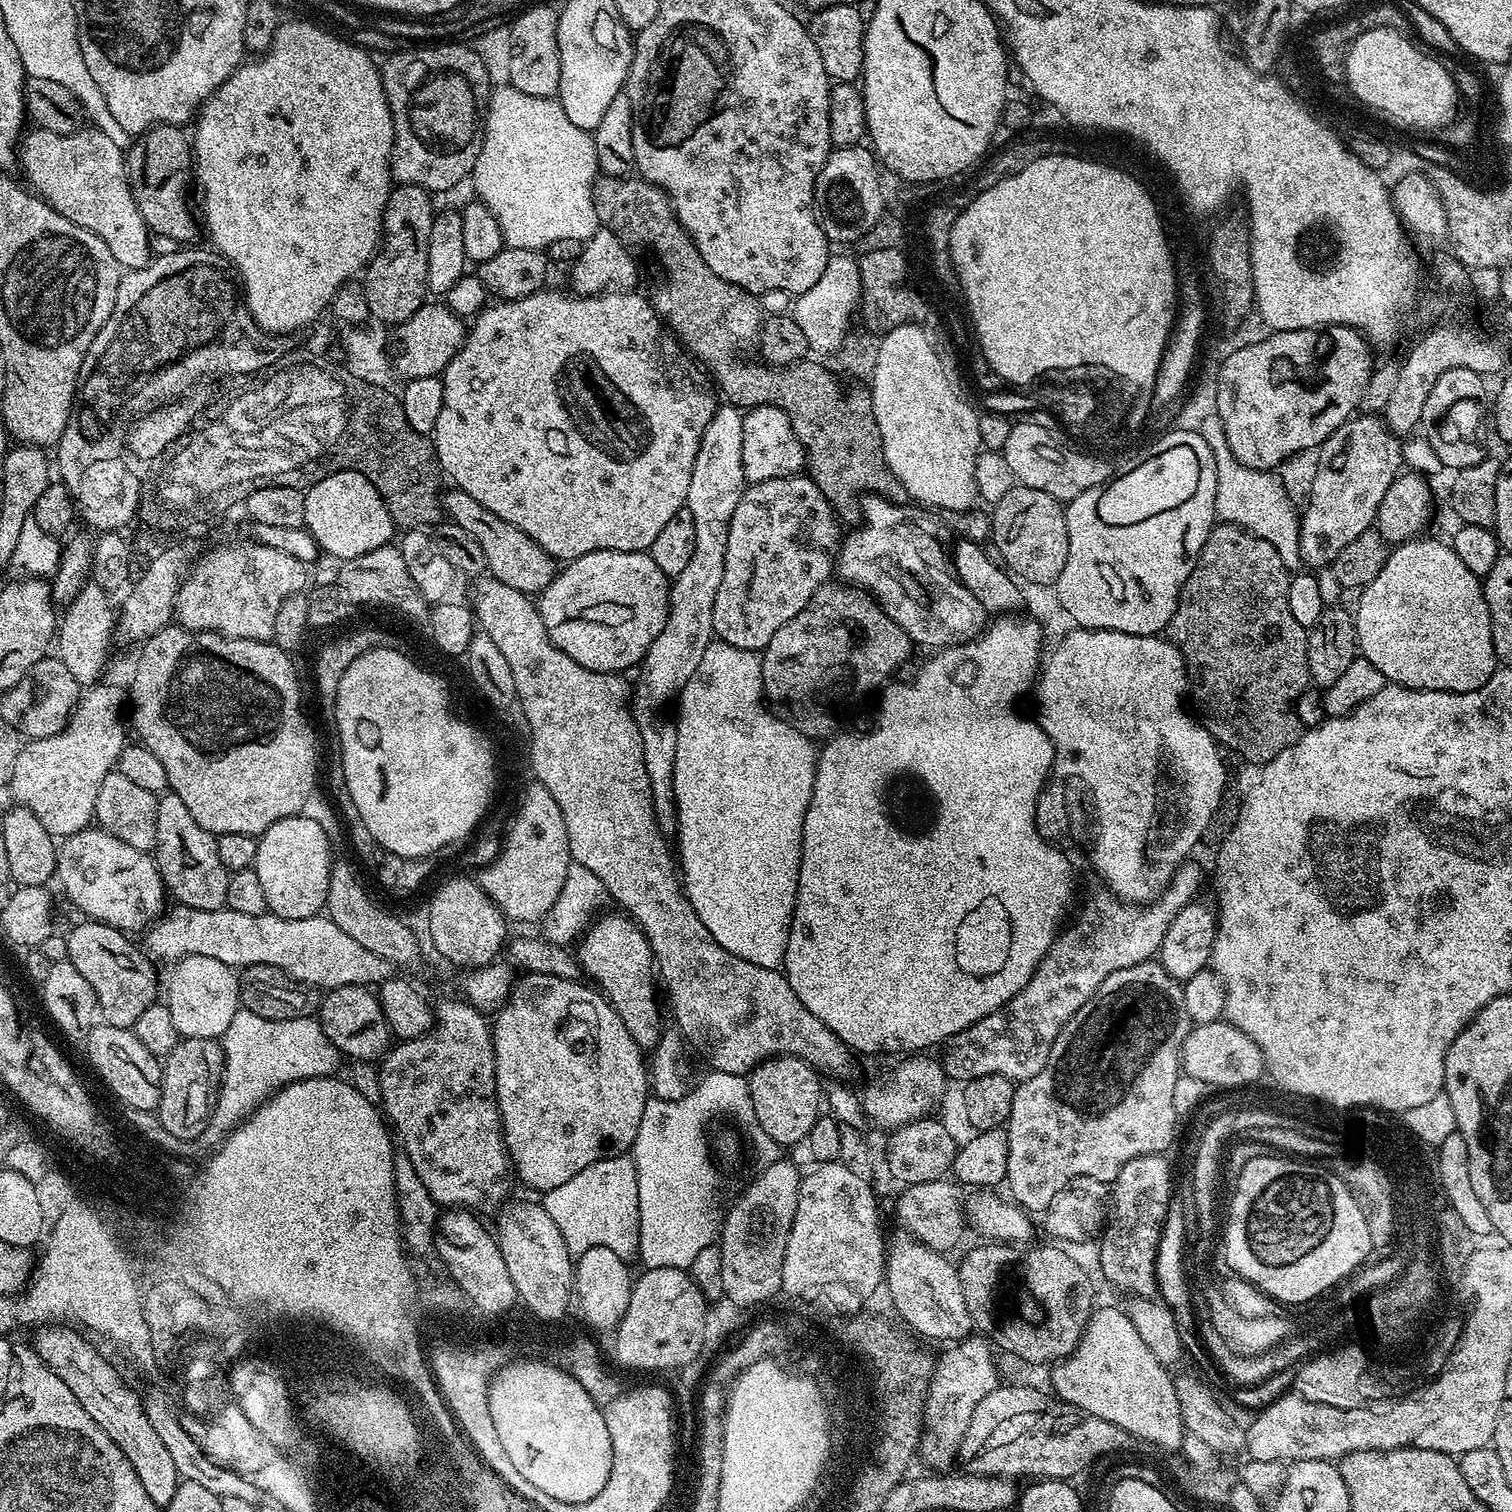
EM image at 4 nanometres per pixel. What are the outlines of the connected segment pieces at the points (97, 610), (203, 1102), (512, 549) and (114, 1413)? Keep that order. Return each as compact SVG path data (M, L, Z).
M97 582L85 584L78 598L65 607L57 625L54 640L56 658L82 688L92 687L103 679L110 638L114 636L116 630L116 612L111 608L108 597L101 584Z
M184 1038L169 1054L162 1064L160 1081L160 1107L158 1115L160 1124L174 1134L181 1142L188 1142L195 1136L208 1132L208 1120L212 1117L212 1108L216 1104L216 1094L220 1091L220 1079L224 1073L224 1049L219 1039Z
M449 487L442 496L442 508L450 515L451 523L462 526L466 534L471 534L482 546L482 554L486 554L486 569L498 582L506 582L506 586L514 586L514 590L539 594L550 586L550 582L558 571L557 561L553 560L534 538L530 538L518 526L506 522L506 518L498 518L494 510L486 510L482 502L474 502L470 494L466 494L461 488Z
M40 1326L35 1329L36 1344L34 1351L38 1358L78 1398L82 1410L98 1422L102 1430L126 1454L126 1462L138 1474L138 1482L142 1482L142 1490L146 1490L146 1495L150 1497L150 1502L154 1502L161 1510L167 1509L170 1498L174 1498L174 1492L178 1490L181 1477L170 1450L166 1448L166 1443L158 1436L153 1422L150 1422L145 1401L140 1400L140 1396L120 1377L120 1372L87 1340L87 1335L81 1334L72 1326Z

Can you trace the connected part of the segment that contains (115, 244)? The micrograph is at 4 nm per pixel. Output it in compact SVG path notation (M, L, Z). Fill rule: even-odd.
M82 126L70 134L54 134L41 128L30 132L18 145L18 165L31 191L82 230L102 238L121 269L146 266L154 255L148 241L150 233L132 194L125 153L120 153L113 137L91 126Z

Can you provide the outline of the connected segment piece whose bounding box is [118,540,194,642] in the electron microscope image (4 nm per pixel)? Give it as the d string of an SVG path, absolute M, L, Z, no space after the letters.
M193 541L182 542L182 550L175 548L175 551L164 553L164 556L156 560L157 567L147 568L139 573L140 581L129 590L124 605L118 608L118 636L124 640L143 642L173 623L176 595L193 563L193 548Z

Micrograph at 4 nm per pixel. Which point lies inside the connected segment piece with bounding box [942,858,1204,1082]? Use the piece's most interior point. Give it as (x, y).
(1108, 934)

